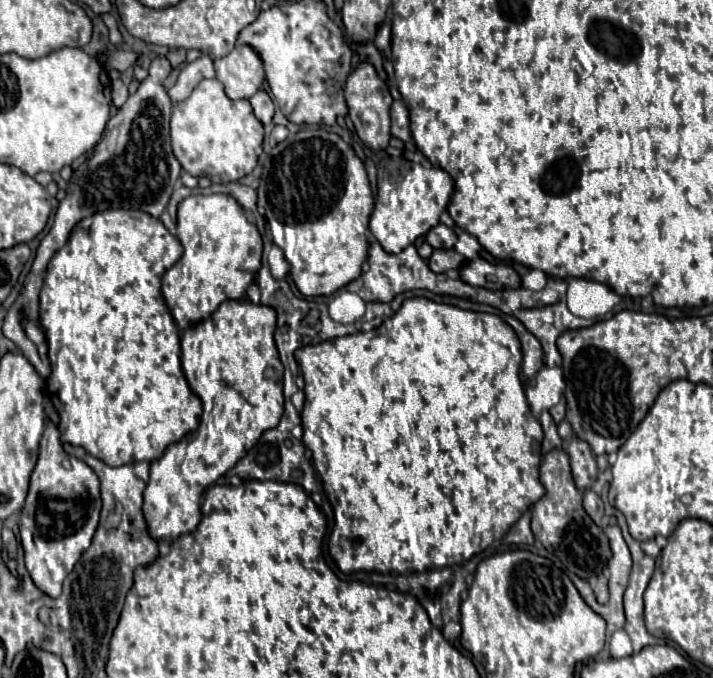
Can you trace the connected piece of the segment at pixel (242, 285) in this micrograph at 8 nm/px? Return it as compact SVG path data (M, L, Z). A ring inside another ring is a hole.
M192 194L184 198L178 204L178 216L176 216L176 236L182 242L184 254L182 258L166 270L162 276L162 294L166 298L166 304L178 324L180 330L186 330L190 324L196 324L200 320L206 320L224 300L236 298L242 300L248 286L254 282L260 270L262 260L262 238L258 228L248 222L244 208L228 194Z

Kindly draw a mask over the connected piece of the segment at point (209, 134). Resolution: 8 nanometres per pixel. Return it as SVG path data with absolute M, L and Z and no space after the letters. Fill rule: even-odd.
M212 78L202 80L186 100L176 102L172 108L170 138L172 152L188 174L196 178L208 176L214 184L222 184L240 180L254 170L262 154L264 128L248 100L230 100L224 94L224 86Z

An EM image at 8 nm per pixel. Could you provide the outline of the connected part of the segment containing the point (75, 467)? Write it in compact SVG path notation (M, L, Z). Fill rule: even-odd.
M46 420L46 430L40 442L40 456L30 476L30 490L22 508L20 544L30 578L34 580L36 588L50 598L60 596L64 578L92 542L100 508L98 476L82 460L70 457L64 451L58 428Z

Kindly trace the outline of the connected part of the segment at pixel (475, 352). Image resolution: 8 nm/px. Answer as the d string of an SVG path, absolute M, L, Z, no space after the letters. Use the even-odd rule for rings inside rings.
M408 298L398 312L386 318L378 328L370 332L358 332L334 340L324 340L314 346L302 346L296 350L296 362L304 376L304 410L302 428L304 444L312 450L312 460L322 476L324 490L334 508L334 530L328 540L330 556L342 572L422 572L430 568L446 568L460 564L474 554L486 550L494 540L500 540L512 524L544 496L544 486L538 480L542 460L542 426L534 418L520 382L522 350L516 332L498 316L470 312L448 304L438 304L428 298Z

